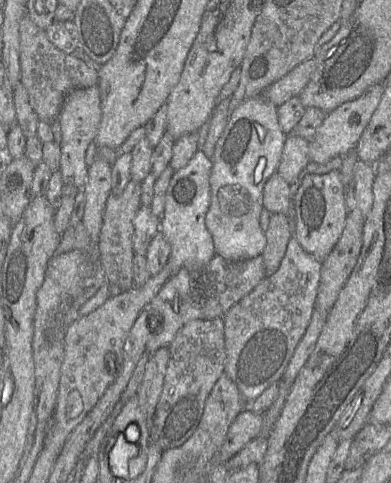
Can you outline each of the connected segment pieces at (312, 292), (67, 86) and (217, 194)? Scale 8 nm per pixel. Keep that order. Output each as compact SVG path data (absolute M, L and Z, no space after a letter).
M293 235L278 269L272 275L266 276L225 313L224 372L235 382L245 401L251 402L257 398L269 385L278 381L285 371L315 308L321 267L322 261L305 251Z
M27 14L20 22L19 34L21 82L39 120L52 123L59 117L66 95L77 88L98 85L99 73L74 54L57 49L48 39L46 30L34 24Z
M254 96L240 104L230 115L227 125L218 139L211 158L210 205L205 216L205 224L210 232L215 253L226 260L243 260L262 254L266 245L265 233L260 226L263 207L263 190L266 182L277 171L286 134L278 121L278 107L264 97Z

